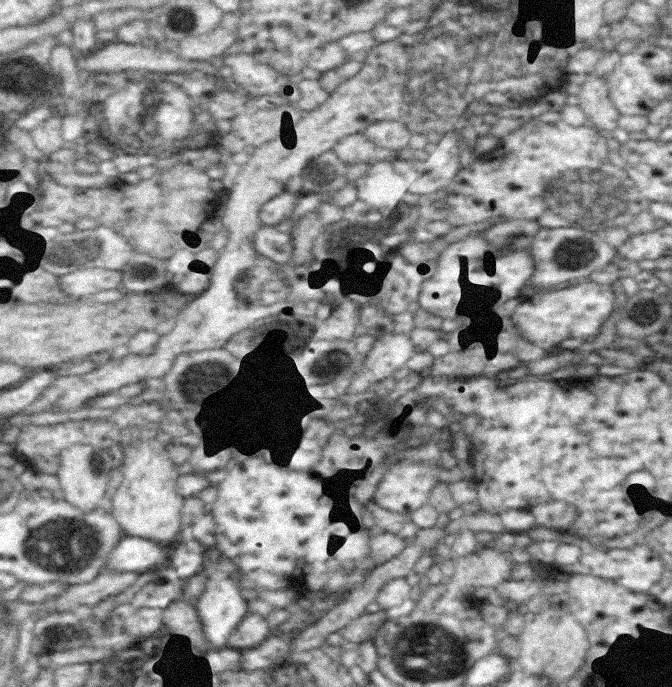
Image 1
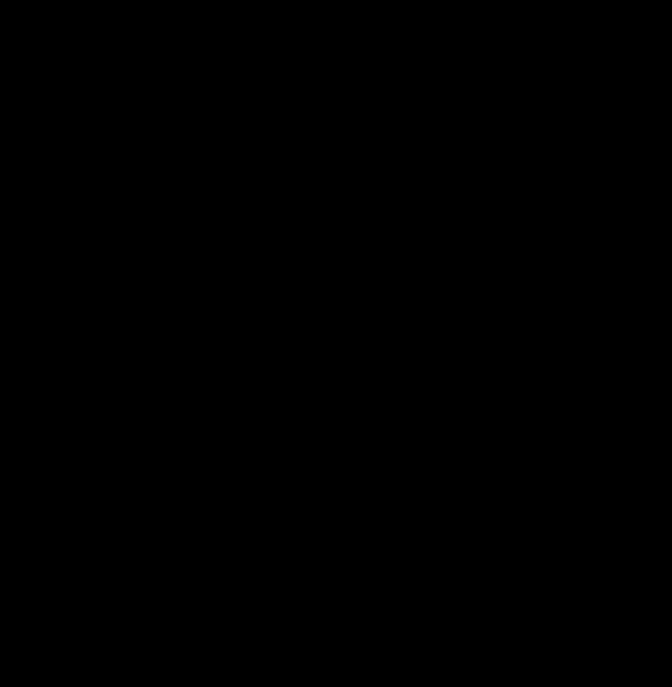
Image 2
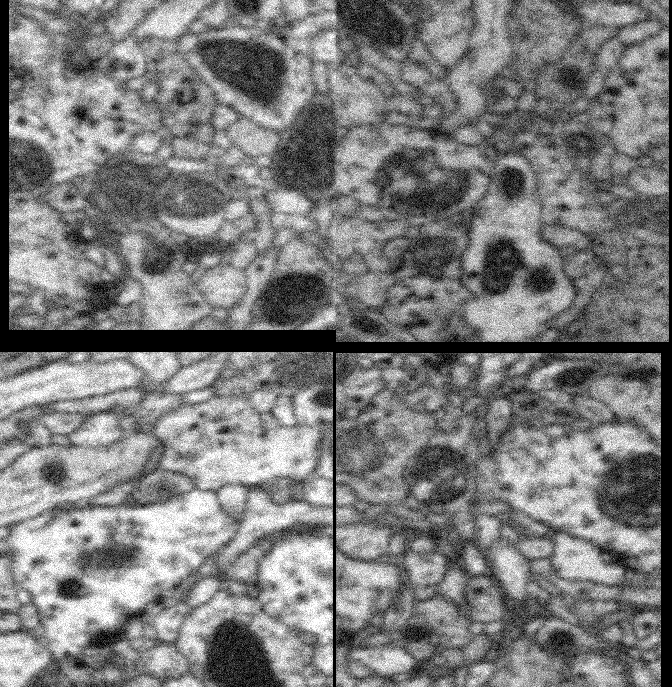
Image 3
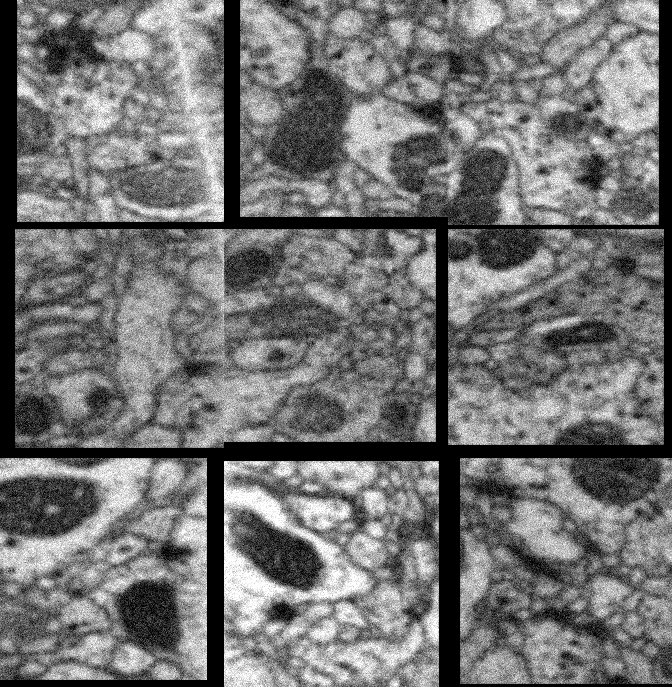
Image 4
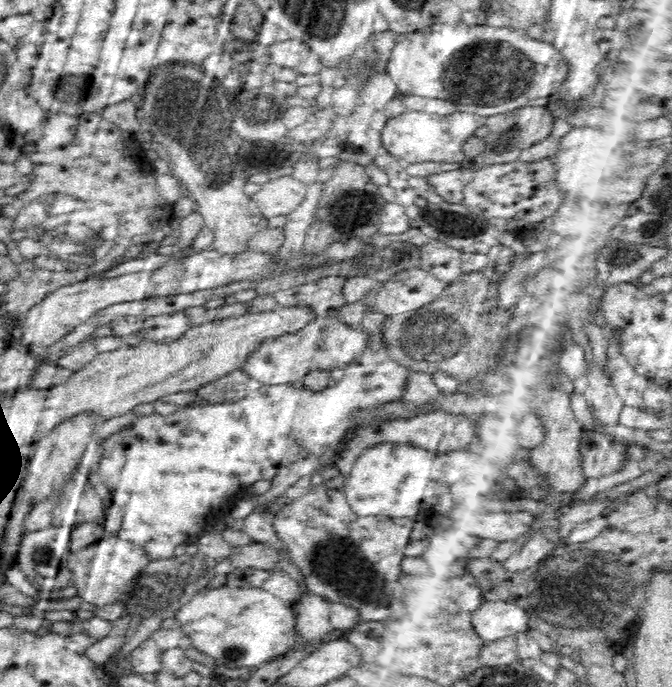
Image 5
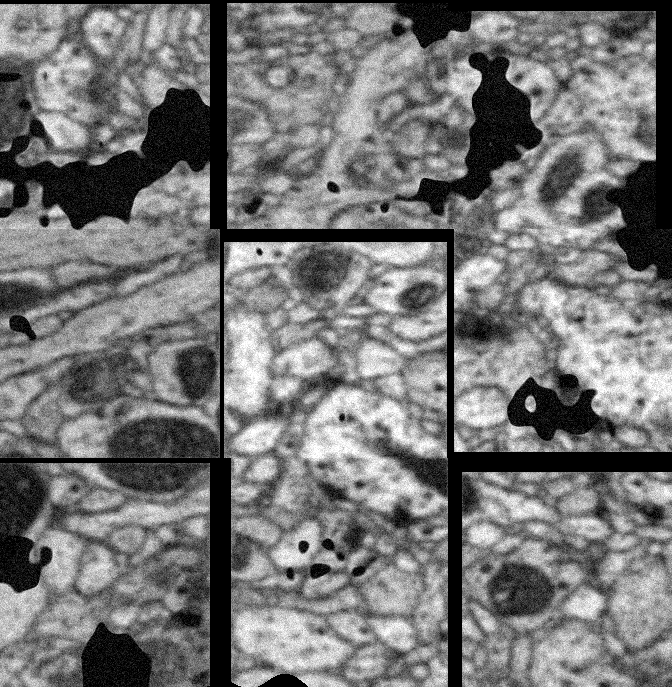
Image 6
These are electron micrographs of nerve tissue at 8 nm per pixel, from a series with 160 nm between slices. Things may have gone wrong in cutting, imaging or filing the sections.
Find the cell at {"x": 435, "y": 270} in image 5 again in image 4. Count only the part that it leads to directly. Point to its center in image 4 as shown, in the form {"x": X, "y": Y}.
{"x": 211, "y": 412}

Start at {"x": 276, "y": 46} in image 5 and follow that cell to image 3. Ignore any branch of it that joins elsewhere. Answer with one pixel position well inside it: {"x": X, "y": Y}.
{"x": 252, "y": 140}

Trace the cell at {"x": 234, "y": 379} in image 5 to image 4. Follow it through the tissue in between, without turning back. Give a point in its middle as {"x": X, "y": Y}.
{"x": 153, "y": 437}

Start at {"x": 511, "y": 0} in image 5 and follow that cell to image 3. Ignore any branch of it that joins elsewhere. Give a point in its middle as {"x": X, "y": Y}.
{"x": 490, "y": 47}

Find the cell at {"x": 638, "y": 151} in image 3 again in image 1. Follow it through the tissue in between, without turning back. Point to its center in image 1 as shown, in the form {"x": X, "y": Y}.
{"x": 644, "y": 78}

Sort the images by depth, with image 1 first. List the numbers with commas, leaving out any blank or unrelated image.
1, 6, 4, 3, 5

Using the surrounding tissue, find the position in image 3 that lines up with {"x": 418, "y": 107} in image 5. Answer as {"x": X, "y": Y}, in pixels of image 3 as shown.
{"x": 350, "y": 209}

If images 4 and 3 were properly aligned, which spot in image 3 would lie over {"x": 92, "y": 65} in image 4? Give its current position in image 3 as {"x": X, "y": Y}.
{"x": 82, "y": 96}

